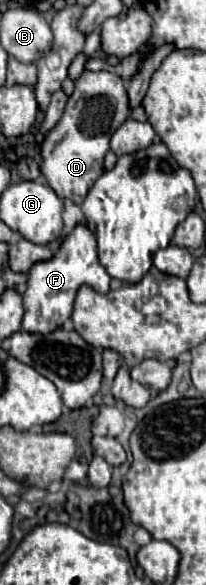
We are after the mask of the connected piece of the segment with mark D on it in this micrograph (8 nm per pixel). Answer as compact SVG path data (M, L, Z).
M108 70L100 72L82 72L82 76L74 82L74 94L70 96L62 120L48 132L42 142L42 164L40 170L48 180L50 188L60 196L76 202L78 206L84 202L88 190L96 182L96 178L104 172L102 160L110 150L110 136L124 124L128 118L128 94L124 88L124 80Z

